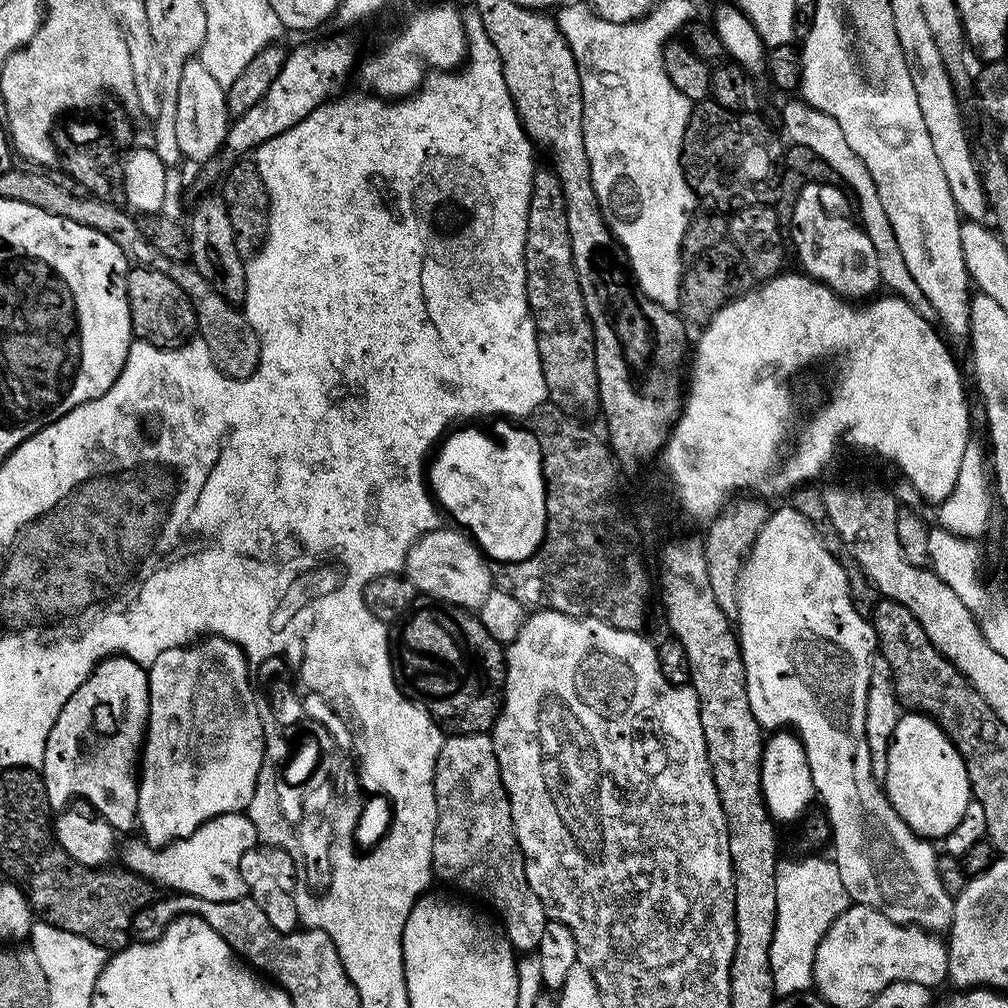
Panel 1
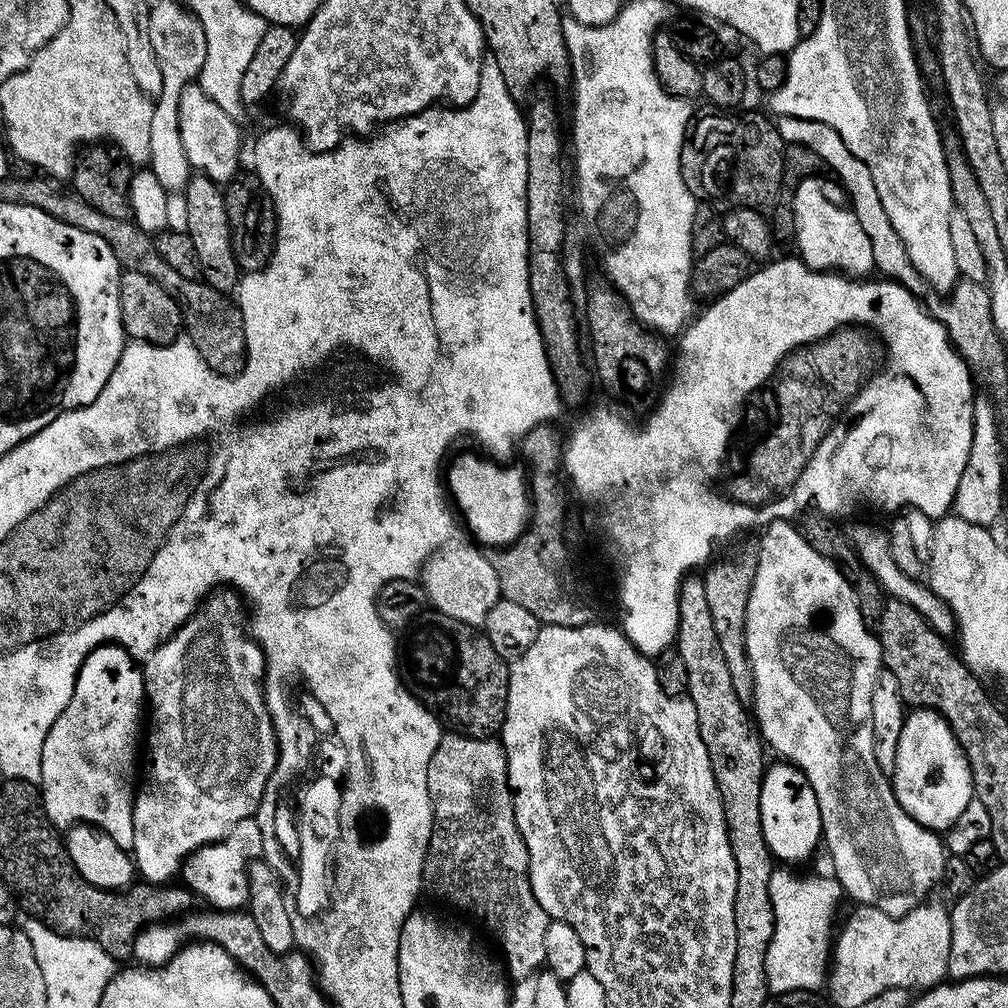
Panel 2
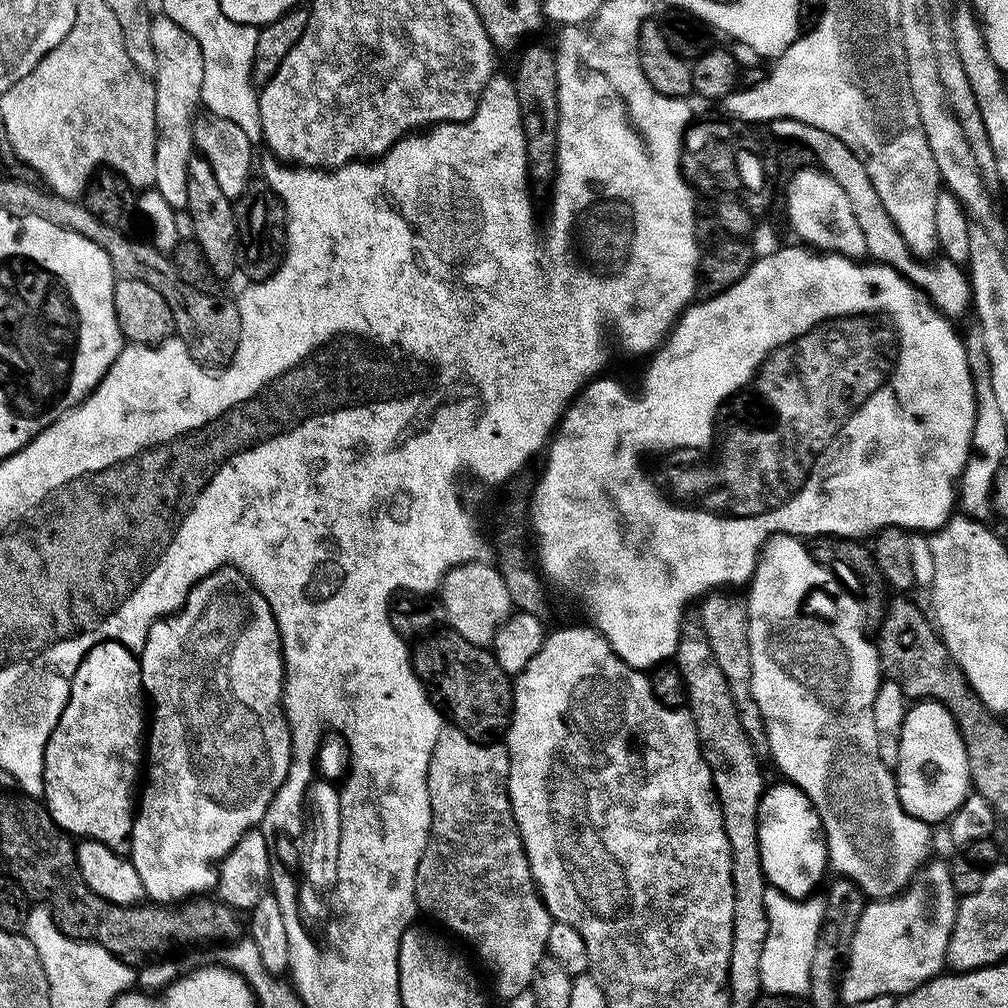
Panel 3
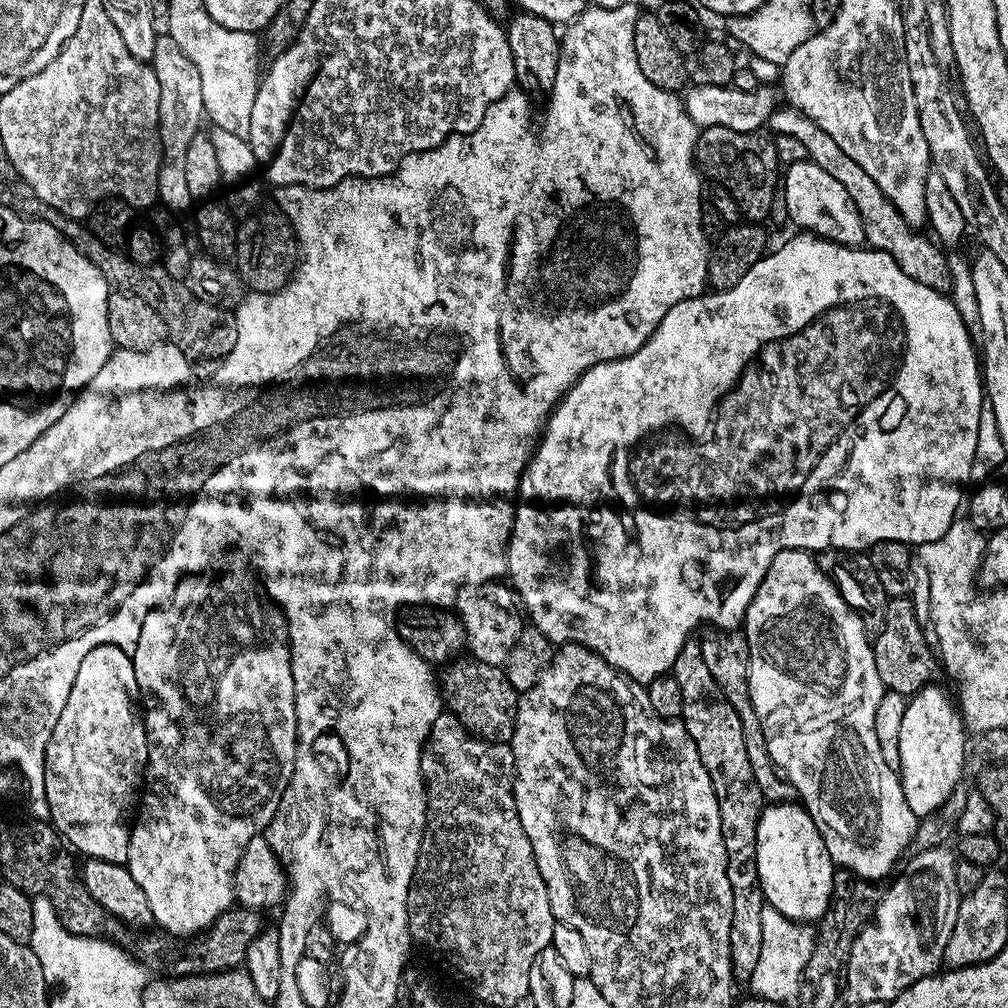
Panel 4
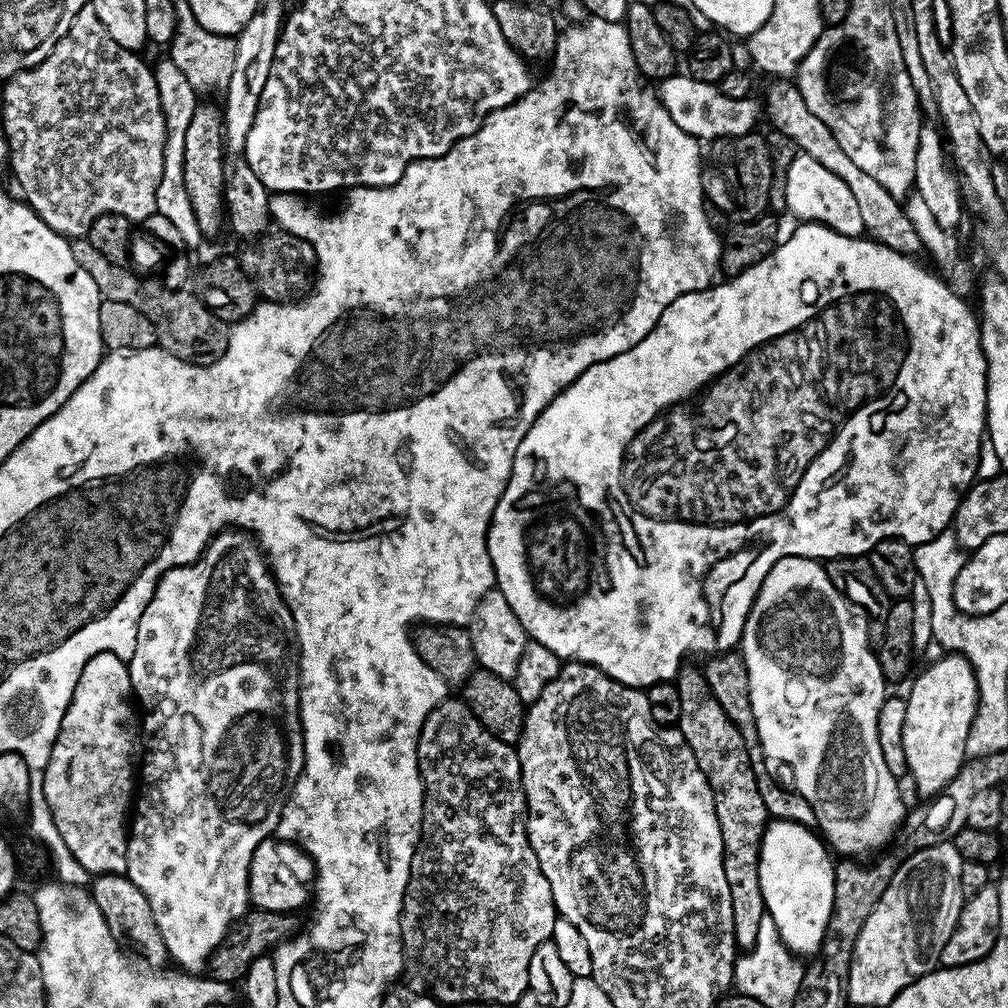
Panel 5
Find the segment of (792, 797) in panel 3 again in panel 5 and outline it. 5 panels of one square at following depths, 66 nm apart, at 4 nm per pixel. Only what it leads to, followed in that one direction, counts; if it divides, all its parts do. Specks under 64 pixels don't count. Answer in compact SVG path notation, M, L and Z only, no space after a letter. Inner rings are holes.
M769 819L760 843L758 882L762 882L762 898L766 914L774 918L774 926L778 926L782 942L788 947L788 951L797 957L815 957L822 946L822 938L826 934L826 922L830 922L830 910L834 906L835 869L834 856L829 845L809 825L799 824L793 820Z

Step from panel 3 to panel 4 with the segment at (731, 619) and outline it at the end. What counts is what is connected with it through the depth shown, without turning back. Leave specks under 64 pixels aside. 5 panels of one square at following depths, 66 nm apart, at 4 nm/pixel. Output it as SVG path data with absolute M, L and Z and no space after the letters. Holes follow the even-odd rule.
M716 630L711 634L713 636L703 637L700 640L702 658L714 678L714 682L718 682L718 690L722 690L726 702L730 702L730 706L734 706L734 710L738 710L738 718L742 722L742 734L746 738L746 755L750 758L754 778L758 778L758 786L762 790L764 799L774 804L791 801L794 789L773 764L766 746L766 738L762 734L762 722L758 722L758 714L754 714L754 702L750 702L748 640L740 630Z

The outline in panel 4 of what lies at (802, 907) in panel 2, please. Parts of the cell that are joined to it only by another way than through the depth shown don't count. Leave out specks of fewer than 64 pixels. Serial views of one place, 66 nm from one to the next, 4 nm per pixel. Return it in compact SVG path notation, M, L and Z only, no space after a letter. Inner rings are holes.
M765 906L762 910L762 954L758 957L758 966L754 966L750 987L755 995L762 1000L774 1002L777 1006L784 1006L797 999L800 994L800 983L806 970L806 962L810 962L810 954L814 943L814 932L811 927L800 922L793 922L778 910Z

